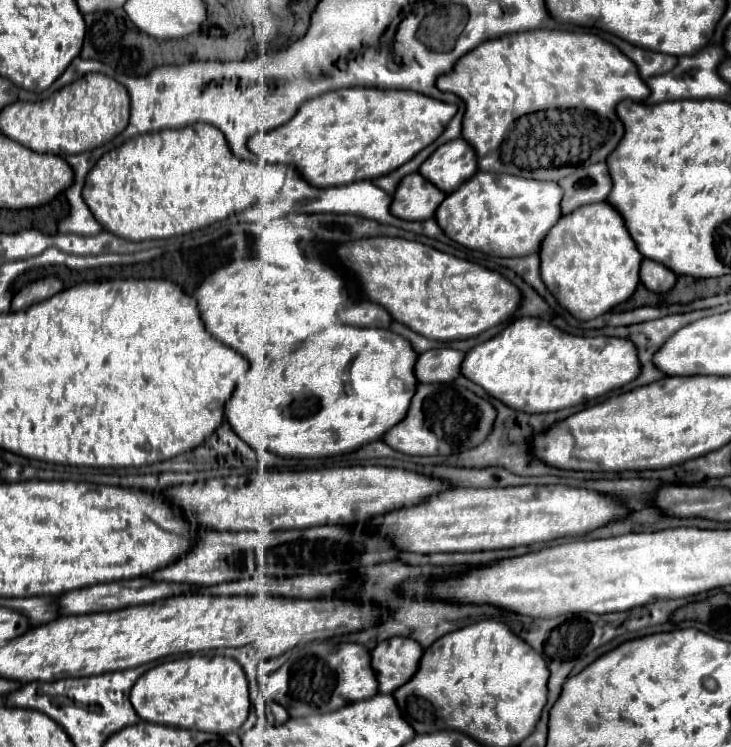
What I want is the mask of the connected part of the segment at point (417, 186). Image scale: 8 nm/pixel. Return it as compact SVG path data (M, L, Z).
M409 174L397 184L391 202L391 214L401 220L429 220L443 198L445 194L421 174Z

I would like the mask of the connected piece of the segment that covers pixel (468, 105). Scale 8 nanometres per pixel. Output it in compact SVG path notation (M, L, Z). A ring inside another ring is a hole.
M533 30L487 40L459 58L451 74L439 76L437 88L453 92L465 102L461 136L475 148L481 172L551 182L559 182L577 168L603 162L623 138L615 106L621 100L643 102L649 96L637 66L613 44L597 34L567 30Z

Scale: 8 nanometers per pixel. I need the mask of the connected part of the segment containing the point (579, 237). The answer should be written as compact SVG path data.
M607 202L587 204L561 216L543 240L539 258L547 290L577 320L593 320L627 300L639 284L639 266L643 260L623 218Z

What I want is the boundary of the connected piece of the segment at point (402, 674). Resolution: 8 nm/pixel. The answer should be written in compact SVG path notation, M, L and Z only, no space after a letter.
M403 636L389 638L371 652L373 670L379 680L379 692L391 694L417 672L423 648L419 642Z

